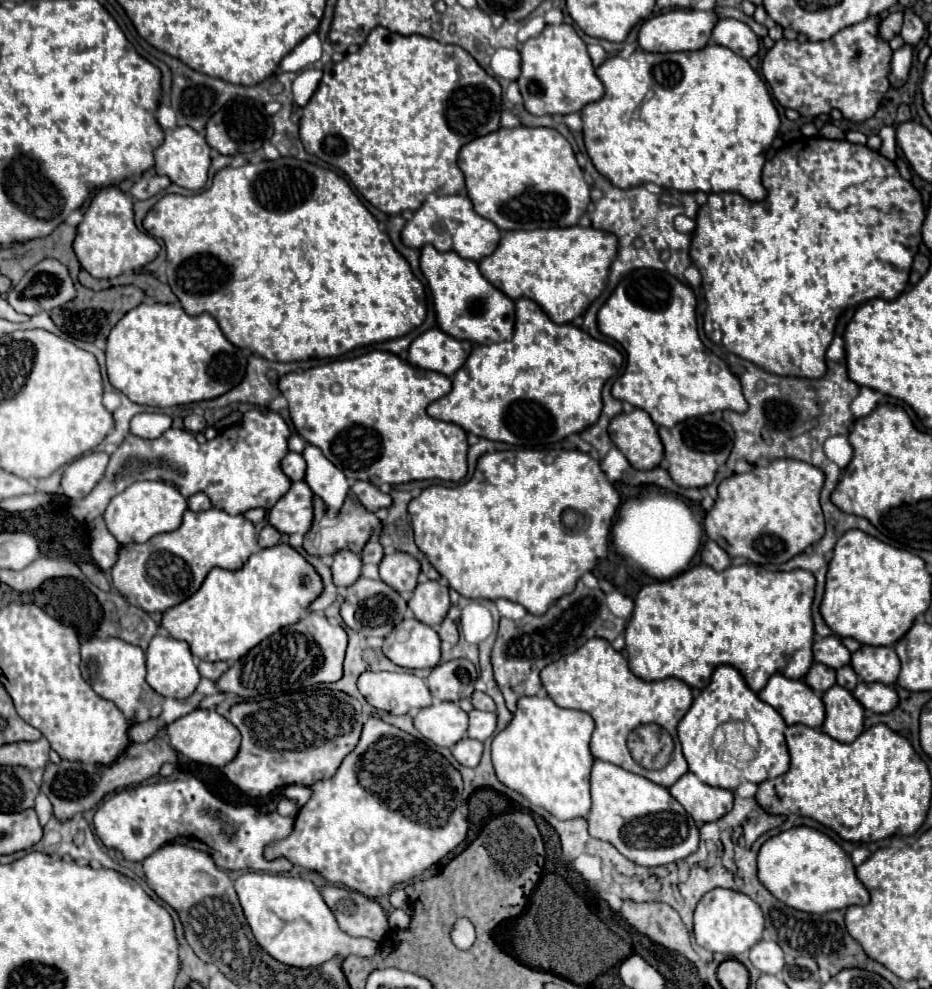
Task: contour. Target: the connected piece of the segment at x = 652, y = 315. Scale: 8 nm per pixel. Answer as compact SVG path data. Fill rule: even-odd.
M635 270L627 274L609 300L601 306L597 314L597 324L601 334L617 340L627 352L627 366L621 378L615 380L611 392L617 400L625 400L635 408L645 410L657 426L671 428L673 424L711 414L715 410L735 410L745 412L747 400L741 392L739 378L729 370L729 366L703 346L697 334L695 320L695 294L687 284L681 284L675 276L661 270Z

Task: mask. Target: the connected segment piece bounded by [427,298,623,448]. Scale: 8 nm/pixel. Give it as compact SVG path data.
M529 298L517 300L515 312L517 320L513 336L507 342L475 346L467 362L451 378L451 392L431 402L427 414L435 420L453 422L479 438L499 440L523 448L545 448L567 438L569 434L579 434L597 422L603 406L601 388L607 378L617 374L623 364L623 356L611 344L591 338L587 332L575 328L573 324L551 322L539 304Z

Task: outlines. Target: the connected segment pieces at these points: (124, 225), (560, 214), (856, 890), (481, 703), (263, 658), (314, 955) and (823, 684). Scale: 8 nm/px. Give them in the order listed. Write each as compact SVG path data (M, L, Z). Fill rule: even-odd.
M101 188L89 202L77 236L73 242L75 256L85 272L93 278L115 278L127 270L137 270L155 260L159 244L145 232L139 232L133 222L133 202L117 188Z
M499 128L487 136L479 136L459 150L459 168L465 174L467 196L475 212L497 224L499 230L535 230L535 228L567 228L575 226L587 212L591 202L589 184L583 180L571 144L553 128Z
M795 826L769 838L757 854L757 876L777 900L809 914L869 902L869 892L857 880L851 858L827 834L809 826Z
M473 692L471 702L473 702L473 708L477 708L477 710L495 712L495 704L493 704L493 700L491 700L487 694L483 694L483 692Z
M309 612L299 622L281 628L273 636L265 638L245 658L239 658L217 680L219 690L237 694L249 700L261 700L269 694L289 692L321 682L335 682L343 676L343 656L347 648L347 634L343 626L333 626L325 616Z
M247 872L235 880L235 890L255 940L265 952L269 952L269 956L283 964L295 968L315 968L325 960L333 960L333 956L369 958L379 952L377 942L369 938L353 938L339 928L319 888L309 880L283 874Z
M813 664L805 676L805 682L817 690L817 692L825 692L835 684L835 670L825 666L825 664Z

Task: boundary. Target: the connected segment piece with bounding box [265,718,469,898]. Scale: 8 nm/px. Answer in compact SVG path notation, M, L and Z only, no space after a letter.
M369 718L363 726L363 732L361 732L361 740L359 744L355 746L353 752L349 752L345 756L345 760L341 762L339 770L335 772L333 778L329 780L319 780L311 786L313 794L309 798L309 802L301 808L301 812L297 814L295 818L295 828L291 832L291 836L287 836L285 840L279 840L277 844L273 844L273 848L265 848L265 860L275 860L277 856L285 856L285 860L293 862L295 866L303 866L307 870L315 870L319 872L327 882L331 884L343 884L351 890L357 890L369 898L379 898L379 896L385 896L391 892L391 888L395 884L401 884L401 882L407 882L411 880L413 876L421 874L423 870L427 870L429 866L437 864L443 856L447 856L457 844L461 844L467 836L467 828L469 828L469 822L467 822L467 814L465 814L465 804L463 804L463 782L461 782L461 774L431 746L427 746L425 742L417 740L415 736L379 720L379 718Z

